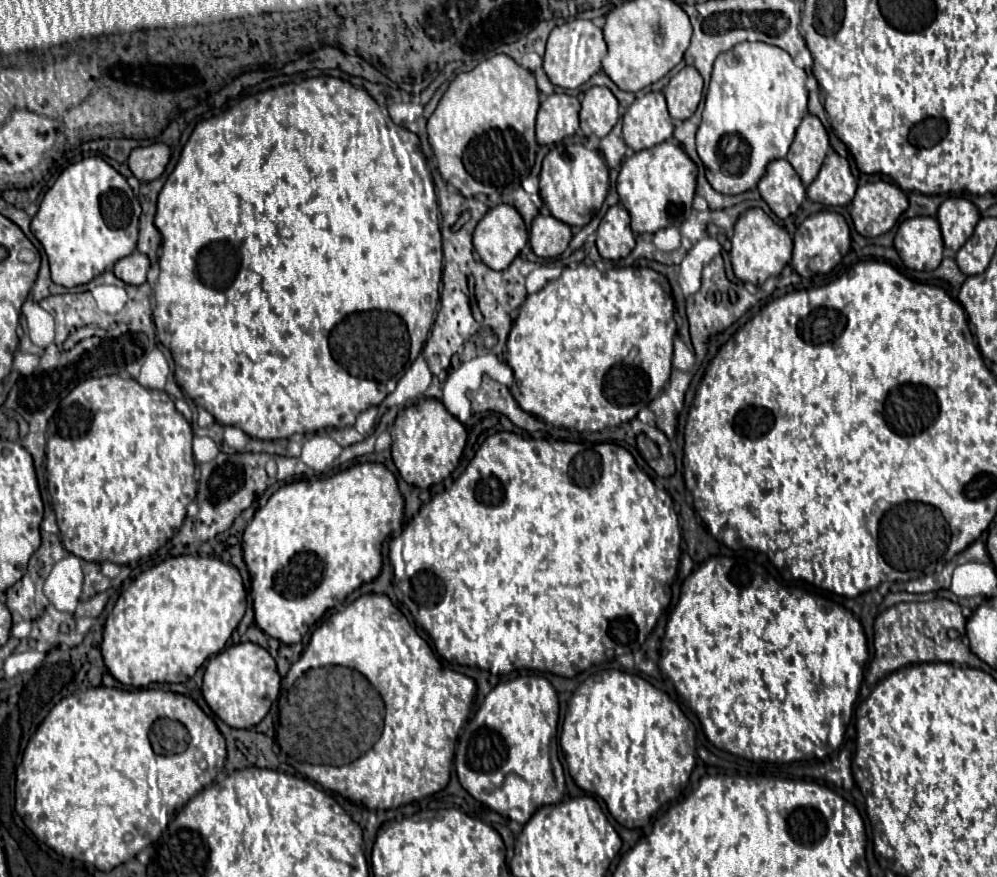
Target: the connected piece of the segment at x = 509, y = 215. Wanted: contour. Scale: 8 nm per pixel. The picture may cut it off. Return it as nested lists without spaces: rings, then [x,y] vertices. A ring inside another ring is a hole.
[[[497,205],[489,209],[473,231],[475,251],[479,253],[481,261],[495,271],[507,269],[525,243],[525,223],[511,205]]]

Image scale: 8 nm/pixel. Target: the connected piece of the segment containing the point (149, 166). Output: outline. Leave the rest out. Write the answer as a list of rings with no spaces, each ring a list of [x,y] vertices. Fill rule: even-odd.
[[[155,143],[149,147],[137,147],[131,151],[127,165],[139,181],[149,183],[165,171],[165,165],[169,163],[169,155],[171,155],[171,151],[165,143]]]

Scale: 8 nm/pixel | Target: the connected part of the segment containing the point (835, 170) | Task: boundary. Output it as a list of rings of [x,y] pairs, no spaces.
[[[829,151],[819,175],[807,187],[807,195],[815,203],[823,205],[849,205],[851,197],[855,197],[857,179],[851,175],[849,161],[835,151]]]

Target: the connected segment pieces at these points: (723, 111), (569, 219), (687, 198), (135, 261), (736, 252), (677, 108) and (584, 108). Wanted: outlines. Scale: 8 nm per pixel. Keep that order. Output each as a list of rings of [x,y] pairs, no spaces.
[[[743,41],[717,57],[697,131],[697,153],[715,191],[727,195],[749,191],[769,161],[787,155],[795,129],[807,115],[805,79],[807,73],[793,65],[787,51],[761,41]]]
[[[559,143],[543,159],[539,175],[539,195],[553,217],[567,225],[585,227],[601,209],[609,189],[609,169],[599,151],[589,151],[581,143]]]
[[[663,141],[651,149],[637,151],[627,157],[617,177],[617,193],[623,207],[631,215],[631,229],[635,235],[655,233],[663,227],[679,227],[691,213],[691,203],[697,187],[697,165],[677,143]]]
[[[137,249],[129,253],[127,257],[119,259],[113,267],[113,273],[123,279],[125,283],[131,285],[141,285],[147,281],[147,271],[149,271],[149,257],[139,253]]]
[[[749,209],[745,215],[741,215],[735,223],[735,235],[731,237],[731,263],[737,279],[763,285],[767,277],[779,275],[783,267],[791,259],[793,241],[791,235],[779,227],[763,209]]]
[[[683,67],[671,77],[669,85],[663,89],[667,107],[673,119],[685,121],[691,117],[703,97],[703,79],[695,67]]]
[[[591,87],[581,101],[581,131],[589,135],[605,137],[619,119],[619,103],[609,89]]]

